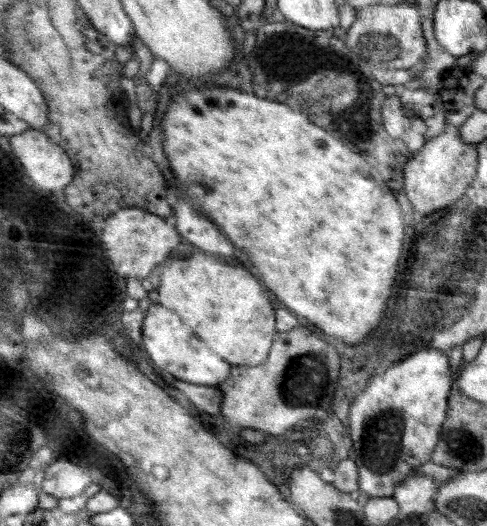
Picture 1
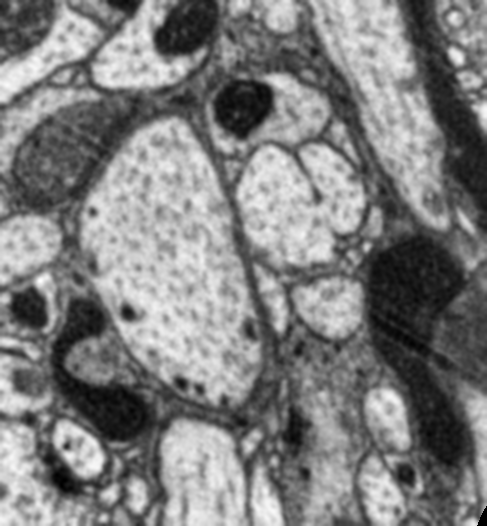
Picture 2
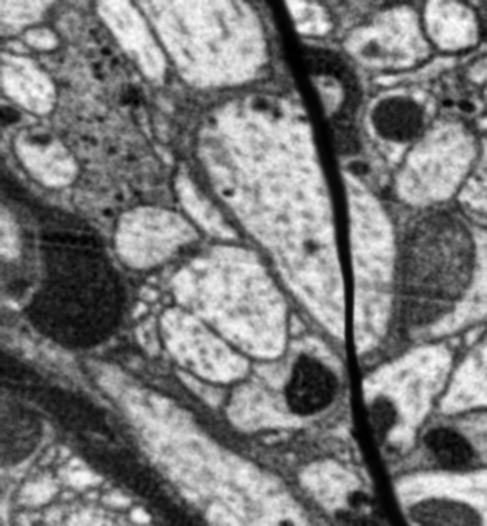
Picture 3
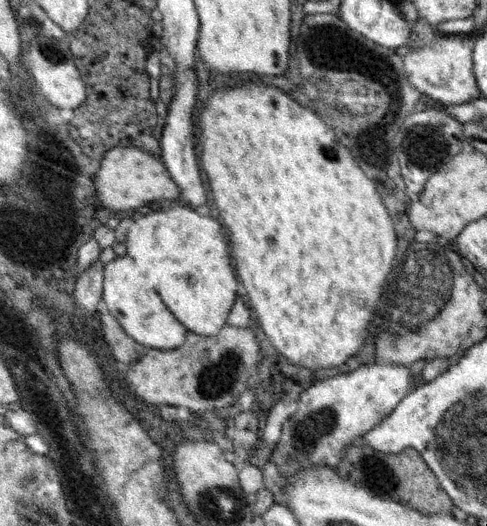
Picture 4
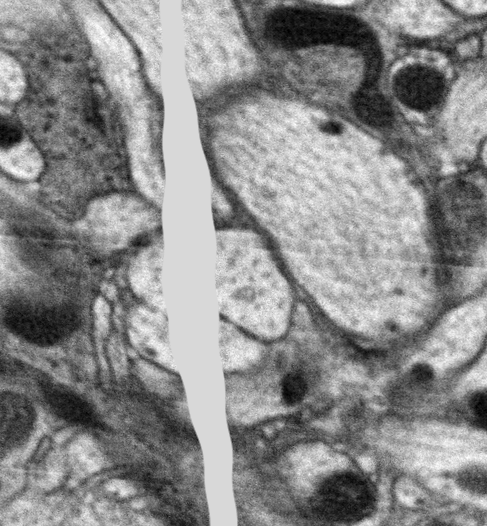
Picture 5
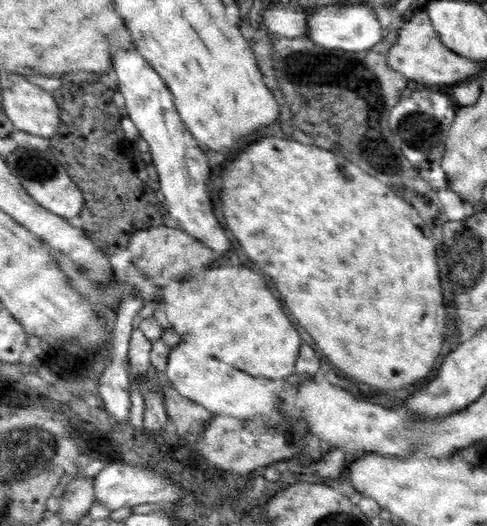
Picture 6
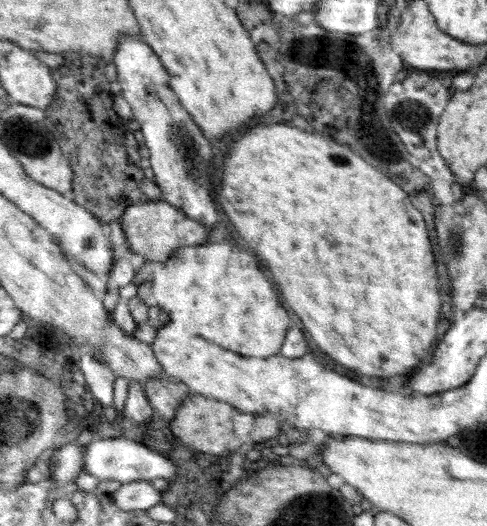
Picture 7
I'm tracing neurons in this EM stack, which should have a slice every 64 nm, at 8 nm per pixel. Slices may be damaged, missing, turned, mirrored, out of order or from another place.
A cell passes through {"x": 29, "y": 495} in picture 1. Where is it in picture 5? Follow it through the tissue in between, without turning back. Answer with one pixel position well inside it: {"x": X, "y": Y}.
{"x": 52, "y": 472}

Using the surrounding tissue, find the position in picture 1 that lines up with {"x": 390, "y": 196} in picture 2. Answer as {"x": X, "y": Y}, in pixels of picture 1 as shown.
{"x": 129, "y": 364}

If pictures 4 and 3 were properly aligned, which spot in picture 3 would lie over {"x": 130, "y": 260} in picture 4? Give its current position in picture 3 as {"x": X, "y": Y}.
{"x": 181, "y": 310}

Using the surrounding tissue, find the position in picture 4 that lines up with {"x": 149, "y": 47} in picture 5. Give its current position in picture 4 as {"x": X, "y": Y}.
{"x": 214, "y": 22}

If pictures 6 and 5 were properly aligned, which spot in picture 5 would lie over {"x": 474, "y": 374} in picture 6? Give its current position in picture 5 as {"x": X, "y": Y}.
{"x": 477, "y": 329}

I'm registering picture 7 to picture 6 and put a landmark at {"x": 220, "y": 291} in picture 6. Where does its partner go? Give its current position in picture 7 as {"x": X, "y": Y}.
{"x": 208, "y": 269}

